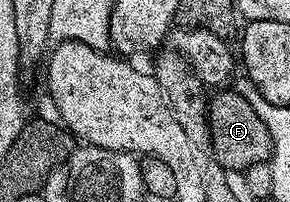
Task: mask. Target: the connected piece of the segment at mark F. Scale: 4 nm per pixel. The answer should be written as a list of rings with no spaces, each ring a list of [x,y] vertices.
[[[223,88],[209,98],[208,116],[210,118],[210,149],[214,153],[213,160],[227,171],[245,171],[249,165],[269,162],[274,154],[272,135],[268,135],[268,127],[264,127],[264,119],[244,99],[237,88]]]

